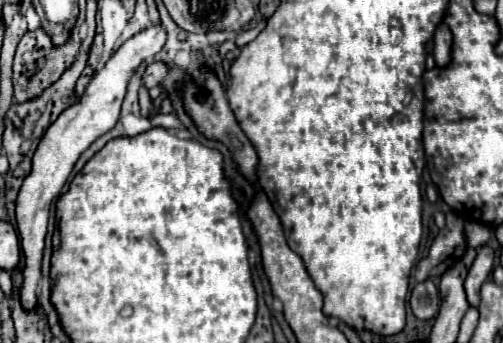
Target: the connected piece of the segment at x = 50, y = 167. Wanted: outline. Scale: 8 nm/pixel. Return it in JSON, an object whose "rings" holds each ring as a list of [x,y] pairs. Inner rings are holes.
{"rings":[[[160,24],[150,26],[148,30],[142,30],[134,34],[130,40],[126,40],[116,54],[104,64],[102,70],[94,74],[90,84],[86,86],[84,94],[76,104],[66,108],[44,132],[34,156],[32,156],[32,170],[24,178],[24,184],[20,188],[18,200],[16,200],[16,222],[18,222],[18,234],[20,244],[24,252],[24,270],[22,270],[22,288],[20,288],[20,304],[24,310],[34,310],[38,304],[36,288],[40,280],[40,262],[42,262],[42,250],[44,250],[44,236],[46,236],[46,224],[48,224],[48,210],[52,200],[60,194],[62,186],[66,184],[76,160],[82,152],[88,150],[88,146],[112,130],[120,116],[120,106],[126,94],[128,80],[132,76],[132,70],[140,66],[140,62],[152,62],[154,54],[162,50],[166,44],[166,32]]]}

